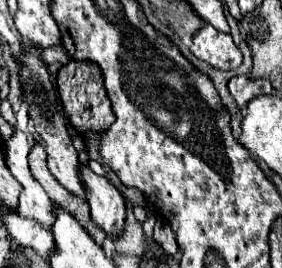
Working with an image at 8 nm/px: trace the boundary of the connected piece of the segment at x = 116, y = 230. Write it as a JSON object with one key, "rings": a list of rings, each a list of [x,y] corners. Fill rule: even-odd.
{"rings":[[[82,167],[84,185],[88,187],[88,205],[94,223],[110,237],[120,237],[126,227],[126,201],[120,191],[90,167]]]}

